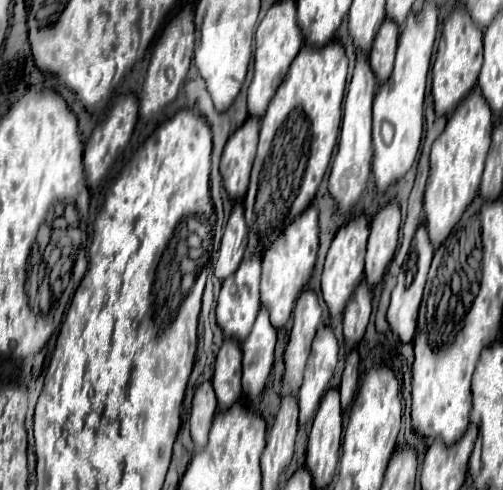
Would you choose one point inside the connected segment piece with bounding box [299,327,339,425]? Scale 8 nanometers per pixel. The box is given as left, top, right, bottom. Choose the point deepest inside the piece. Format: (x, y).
(323, 359)

